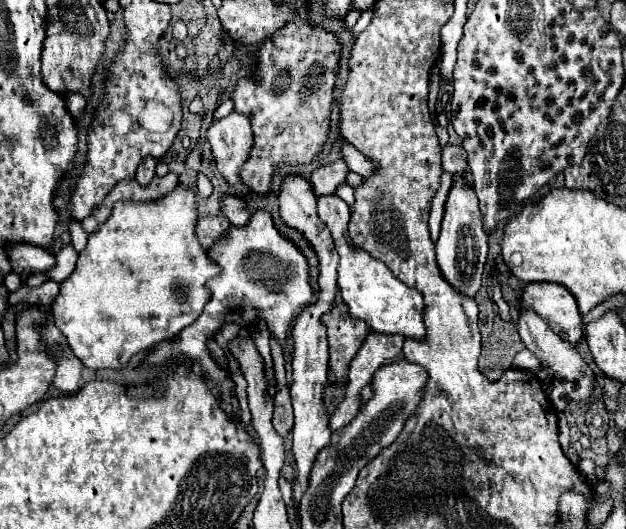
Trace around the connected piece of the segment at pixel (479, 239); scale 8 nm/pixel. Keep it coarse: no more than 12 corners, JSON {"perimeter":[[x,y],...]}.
{"perimeter":[[453,176],[437,264],[467,296],[481,286],[487,232],[473,184]]}

